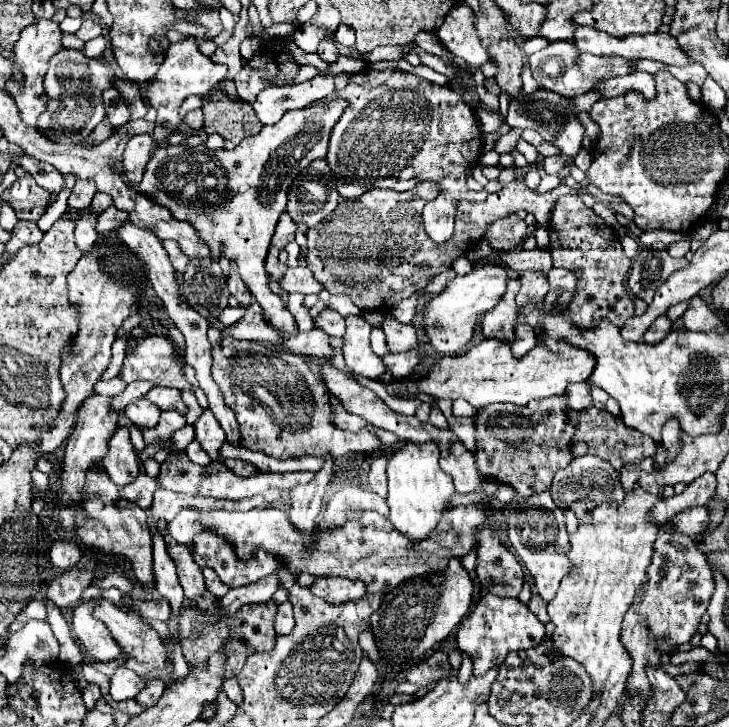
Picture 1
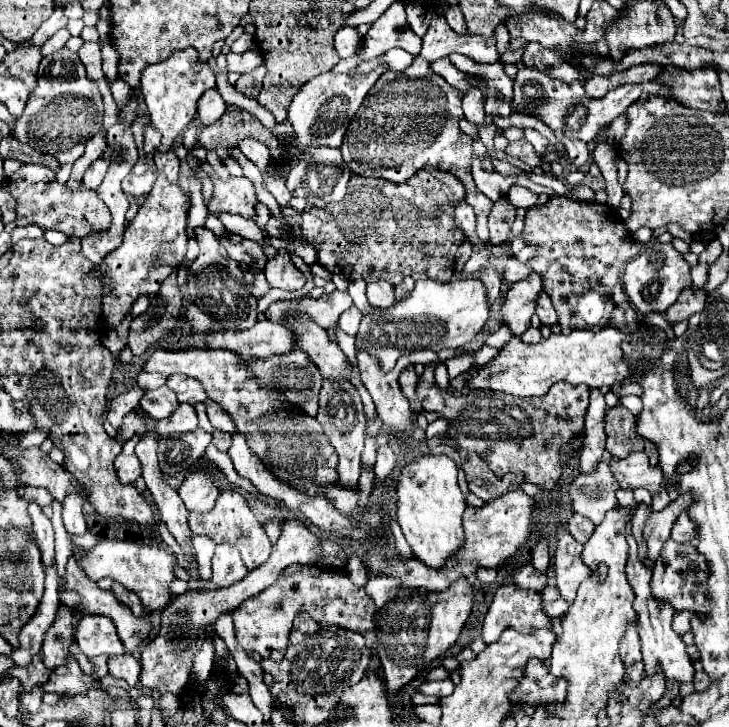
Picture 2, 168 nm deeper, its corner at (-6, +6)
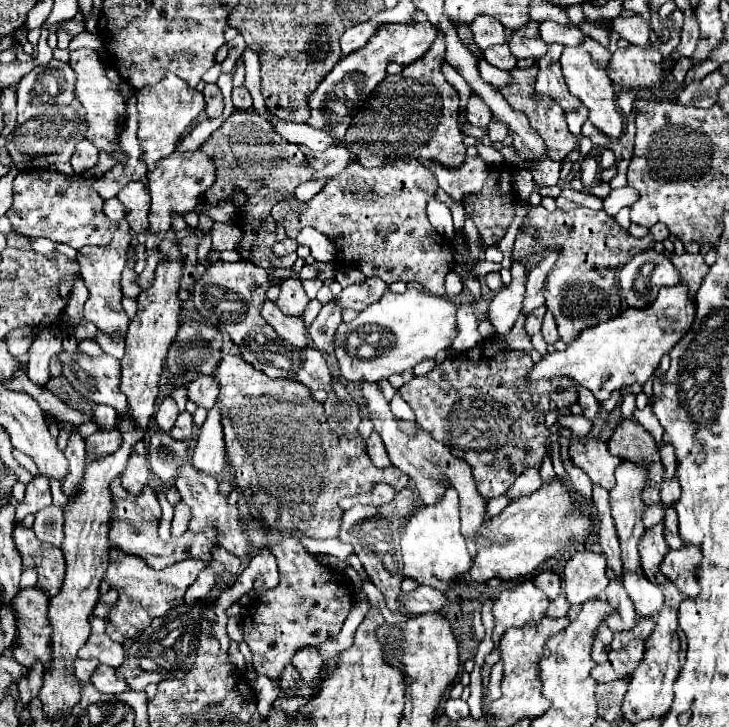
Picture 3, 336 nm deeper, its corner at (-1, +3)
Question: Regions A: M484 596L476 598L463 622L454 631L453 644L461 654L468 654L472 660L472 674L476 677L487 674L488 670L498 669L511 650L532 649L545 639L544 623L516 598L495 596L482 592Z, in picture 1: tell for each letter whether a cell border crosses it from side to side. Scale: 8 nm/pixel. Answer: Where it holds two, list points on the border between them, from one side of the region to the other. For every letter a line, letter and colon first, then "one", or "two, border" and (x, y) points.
A: one

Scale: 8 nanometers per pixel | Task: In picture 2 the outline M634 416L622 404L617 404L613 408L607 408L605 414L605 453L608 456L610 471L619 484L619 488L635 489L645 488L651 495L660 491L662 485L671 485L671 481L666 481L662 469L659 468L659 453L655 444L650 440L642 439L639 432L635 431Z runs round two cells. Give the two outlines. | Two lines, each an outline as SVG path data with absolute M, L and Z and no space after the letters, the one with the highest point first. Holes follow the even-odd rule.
M617 404L613 408L607 408L605 414L605 453L608 457L627 458L632 452L643 452L652 467L659 467L659 453L655 444L650 440L642 439L639 432L635 431L634 416L622 404Z
M632 452L627 458L607 458L610 471L619 484L619 488L645 488L651 495L660 491L662 485L671 485L666 481L662 469L652 467L643 452Z

